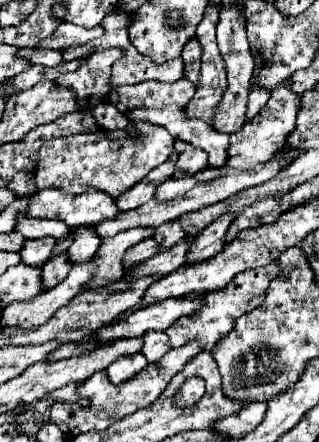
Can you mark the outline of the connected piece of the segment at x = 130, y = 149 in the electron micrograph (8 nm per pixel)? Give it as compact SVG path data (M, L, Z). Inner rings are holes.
M134 121L134 129L96 129L92 133L76 133L68 137L52 137L38 151L38 167L34 173L36 189L58 189L62 193L86 193L88 189L100 189L110 197L118 197L128 191L136 181L144 179L150 169L164 163L174 149L172 135L164 125L152 125L148 121Z

